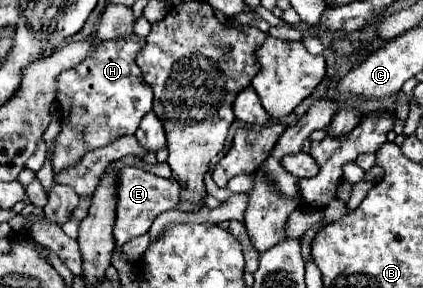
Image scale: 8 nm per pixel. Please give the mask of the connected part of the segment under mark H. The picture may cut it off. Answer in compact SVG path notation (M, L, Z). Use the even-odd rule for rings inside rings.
M136 34L98 42L92 54L56 78L56 102L62 110L64 126L52 154L54 172L76 164L88 150L134 134L140 120L152 110L152 90L134 60L140 48L144 48L144 38Z

